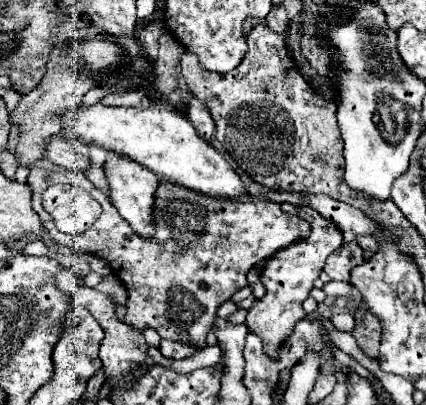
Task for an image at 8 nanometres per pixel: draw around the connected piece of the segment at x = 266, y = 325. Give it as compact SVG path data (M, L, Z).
M290 204L286 208L286 214L298 214L300 218L308 220L312 226L312 232L308 238L304 238L296 244L290 244L288 248L282 248L280 252L276 252L276 256L272 256L266 262L262 276L260 276L262 284L266 286L266 296L254 302L254 306L248 310L248 318L246 318L246 326L250 328L250 332L256 332L262 338L264 348L266 348L268 356L272 356L272 358L276 358L276 350L286 340L286 336L292 332L294 324L306 316L302 302L308 298L308 292L314 286L314 280L320 276L326 258L344 244L344 236L336 228L336 224L328 222L316 210L312 210L308 206Z

